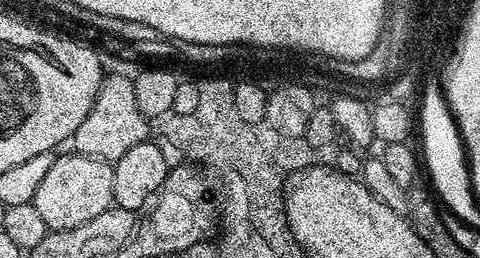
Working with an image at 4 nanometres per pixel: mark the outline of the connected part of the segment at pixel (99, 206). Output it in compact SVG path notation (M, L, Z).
M75 153L67 154L56 155L54 165L50 165L50 171L38 185L36 196L31 201L39 216L42 217L42 221L46 221L49 231L74 229L78 225L86 225L90 217L98 217L98 213L107 211L114 203L112 198L113 164L82 157Z

